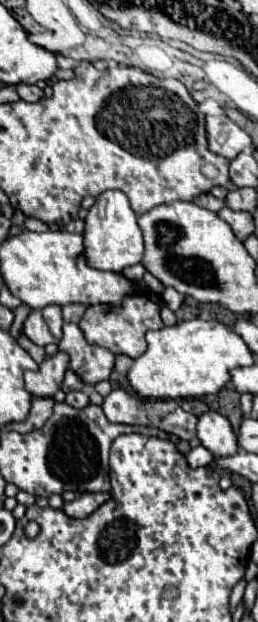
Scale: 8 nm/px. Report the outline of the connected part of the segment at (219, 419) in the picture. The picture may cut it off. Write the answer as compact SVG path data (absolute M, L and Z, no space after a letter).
M207 411L199 417L197 437L201 445L209 449L213 455L227 457L239 451L239 447L235 445L235 433L233 433L231 423L217 411Z

